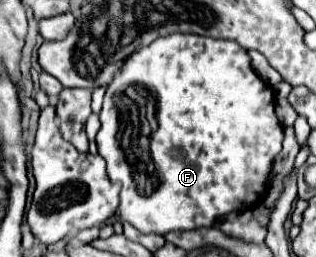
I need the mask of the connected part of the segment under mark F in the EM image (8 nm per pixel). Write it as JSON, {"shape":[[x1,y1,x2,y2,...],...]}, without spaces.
{"shape":[[174,33,170,37,160,37,148,47,142,47,134,51,120,71,114,75,114,81,108,85,106,95,104,95,104,105,100,111,100,131,96,135,96,145,98,153,104,157,108,165,108,177,110,181,122,183,120,189,120,219,130,221,136,229,142,233,158,233,164,235,168,231,182,231,182,229,198,229,198,227,212,227,216,217,228,215,232,211,244,211,252,209,260,199,264,197,266,191,266,181,270,177,272,161,282,149,282,125,278,123,274,115,274,93,268,87,268,83,258,77,252,67,250,67,250,57,246,49,242,49,234,41,224,41,224,39,212,39,212,37,202,37,202,35,180,35]]}

